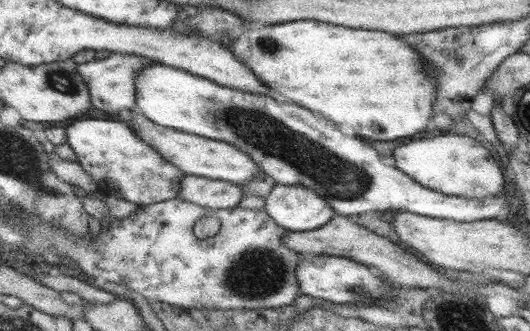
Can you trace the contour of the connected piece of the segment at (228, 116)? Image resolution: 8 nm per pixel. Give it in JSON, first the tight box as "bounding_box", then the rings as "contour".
{"bounding_box":[137,63,509,222],"contour":[[[157,63],[155,66],[147,66],[139,72],[139,79],[137,79],[138,88],[138,104],[140,108],[144,111],[151,120],[154,120],[157,124],[162,124],[166,127],[176,128],[185,132],[190,132],[191,134],[198,134],[201,136],[206,136],[207,138],[221,140],[227,142],[227,144],[233,144],[237,148],[242,149],[243,152],[250,156],[255,164],[258,164],[260,170],[263,173],[267,173],[272,176],[277,183],[284,185],[295,185],[304,186],[305,188],[310,188],[314,190],[319,196],[322,196],[330,205],[331,208],[336,212],[337,215],[344,215],[345,217],[362,217],[370,210],[405,210],[405,212],[412,212],[413,214],[420,216],[427,216],[433,219],[448,219],[456,222],[473,222],[485,219],[496,219],[499,216],[499,212],[503,210],[503,206],[506,204],[509,206],[509,202],[505,195],[497,196],[486,196],[485,198],[472,198],[468,199],[460,196],[449,196],[430,188],[425,188],[421,186],[418,182],[415,182],[410,176],[407,176],[403,171],[399,170],[396,166],[387,166],[381,159],[382,155],[379,152],[369,146],[369,144],[363,141],[363,138],[357,136],[346,136],[341,133],[337,126],[331,120],[319,120],[317,116],[313,116],[309,110],[297,106],[297,104],[289,104],[287,100],[283,99],[283,102],[277,102],[275,98],[269,98],[269,96],[261,96],[259,93],[252,93],[244,91],[243,89],[229,88],[227,85],[222,85],[216,83],[214,80],[203,78],[203,76],[197,76],[194,73],[187,72],[187,70],[182,70],[181,68],[175,68],[168,66],[167,64]]]}

